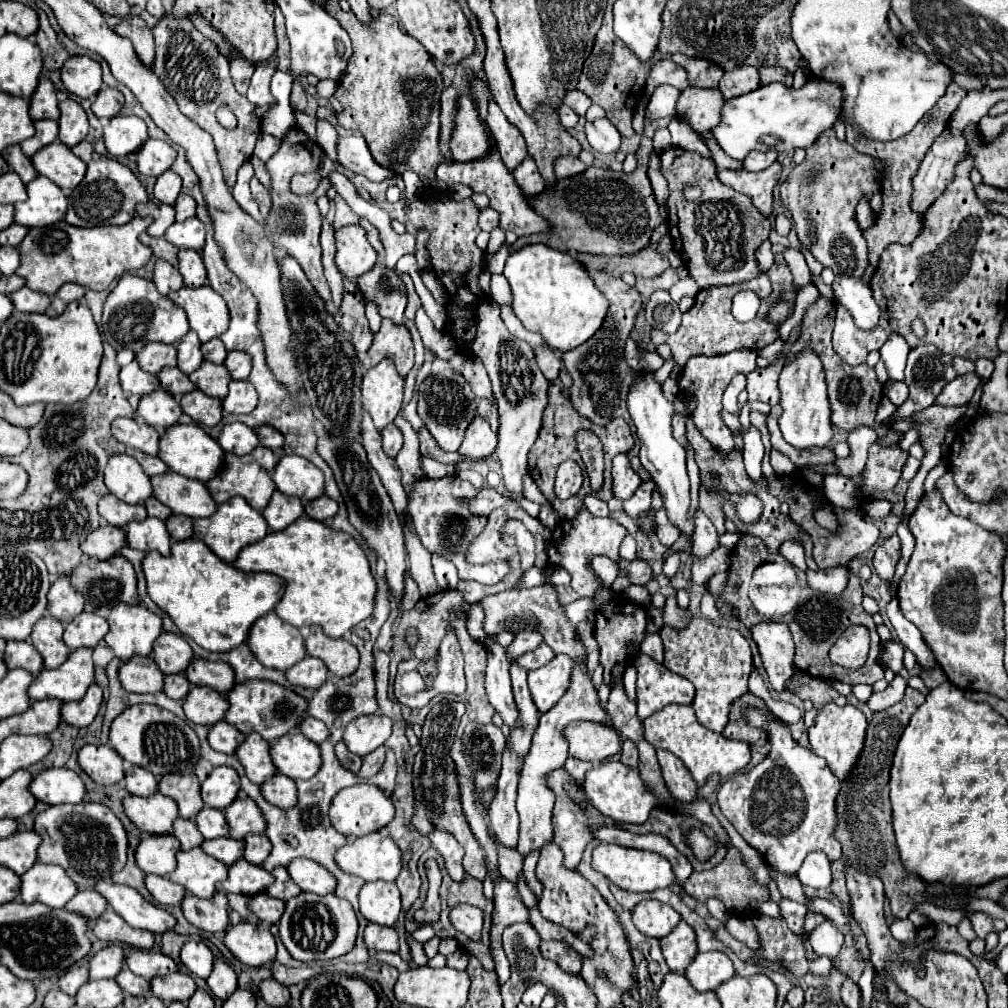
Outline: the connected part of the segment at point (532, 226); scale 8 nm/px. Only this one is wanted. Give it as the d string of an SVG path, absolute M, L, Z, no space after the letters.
M490 135L490 153L486 153L486 157L480 157L478 161L466 161L466 163L442 163L438 165L436 177L446 181L448 185L468 185L472 191L482 191L488 195L490 199L490 207L494 207L496 211L500 211L500 229L504 231L512 231L518 237L520 235L532 235L532 233L550 233L550 223L538 215L534 209L530 209L530 205L524 201L522 191L518 189L512 173L506 171L506 167L502 165L502 159L498 157L498 149L494 145L494 137Z

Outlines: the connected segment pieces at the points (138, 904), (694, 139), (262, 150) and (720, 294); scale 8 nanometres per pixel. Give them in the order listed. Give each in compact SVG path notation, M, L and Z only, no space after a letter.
M98 881L94 885L94 891L102 893L102 897L106 897L106 901L108 901L108 907L114 909L134 929L166 933L176 925L176 921L170 913L166 913L164 909L146 901L136 889L132 889L128 885Z
M676 117L676 119L670 121L668 129L670 129L670 133L672 133L672 143L674 143L674 147L690 149L690 151L700 153L702 157L710 157L710 151L708 151L704 139L702 139L698 133L694 133L694 131L690 129L690 125L686 125L686 121L680 121L680 119Z
M260 135L256 141L256 147L254 147L254 157L268 161L278 149L280 149L280 139L274 139L270 135Z
M758 275L752 281L740 283L740 285L730 285L730 287L710 287L710 289L702 289L696 295L696 303L690 311L686 311L682 315L682 323L678 327L676 333L662 333L658 329L652 329L652 343L660 345L660 343L668 343L672 353L674 353L674 361L676 365L684 365L690 357L694 355L706 355L706 357L714 357L714 355L722 355L722 353L730 353L734 349L754 349L760 351L762 347L774 343L778 339L778 329L772 329L770 323L754 319L750 323L738 323L732 313L730 313L730 305L732 305L732 297L738 291L744 289L752 289L759 298L768 297L772 292L772 286L768 275Z

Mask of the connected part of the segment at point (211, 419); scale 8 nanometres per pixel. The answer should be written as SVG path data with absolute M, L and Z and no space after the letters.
M194 389L194 391L186 393L180 399L180 405L182 405L182 411L186 415L190 415L198 425L214 427L222 419L222 405L220 405L220 401L214 399L214 397L208 397L200 389Z

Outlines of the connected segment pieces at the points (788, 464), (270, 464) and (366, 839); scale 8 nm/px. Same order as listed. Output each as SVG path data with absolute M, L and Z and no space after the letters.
M776 449L770 451L770 465L774 467L774 471L776 471L778 475L790 475L790 473L796 471L796 465L794 465L786 455L782 455L782 453L776 451Z
M258 445L252 453L248 453L244 457L238 457L234 453L226 453L218 475L214 479L210 479L206 483L206 487L208 487L208 491L210 491L210 495L212 495L212 499L216 503L224 503L224 501L230 501L234 495L240 495L256 511L262 511L268 505L272 493L276 491L276 485L272 481L272 471L274 471L278 461L280 461L280 455L270 451L270 449L266 449L266 447L262 447L262 445Z
M384 831L350 839L334 853L334 861L344 873L364 881L394 881L402 869L402 853Z

